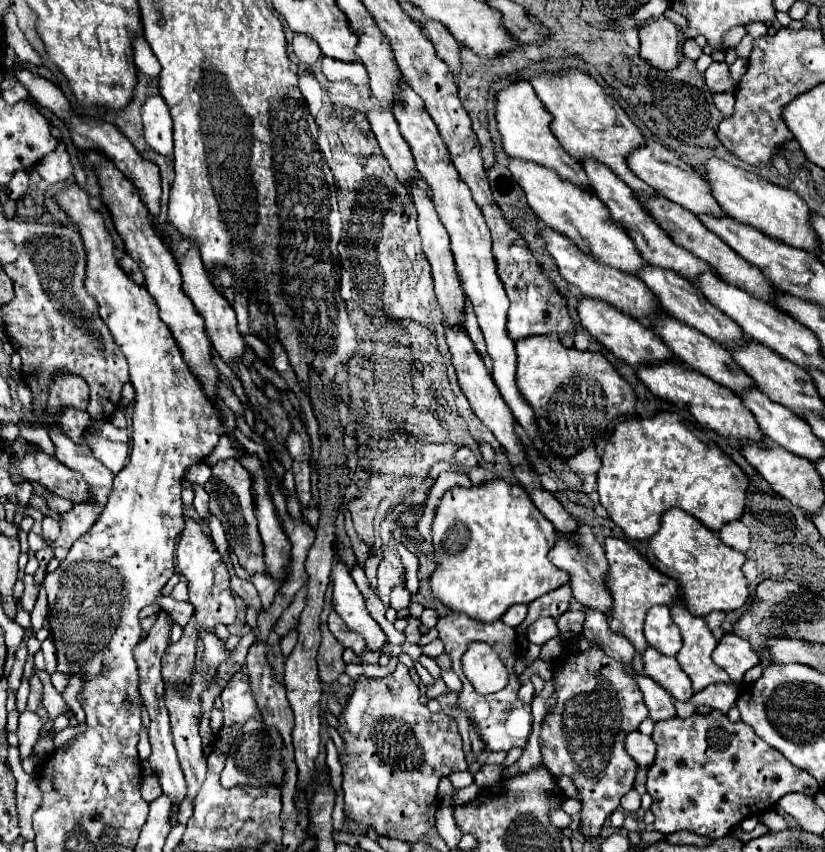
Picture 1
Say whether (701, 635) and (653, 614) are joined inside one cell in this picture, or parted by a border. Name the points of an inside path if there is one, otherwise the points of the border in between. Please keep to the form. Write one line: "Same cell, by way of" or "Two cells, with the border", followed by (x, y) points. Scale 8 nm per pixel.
Two cells, with the border (670, 605), (670, 613), (672, 614), (674, 625), (677, 625), (682, 636), (682, 648), (676, 656)

